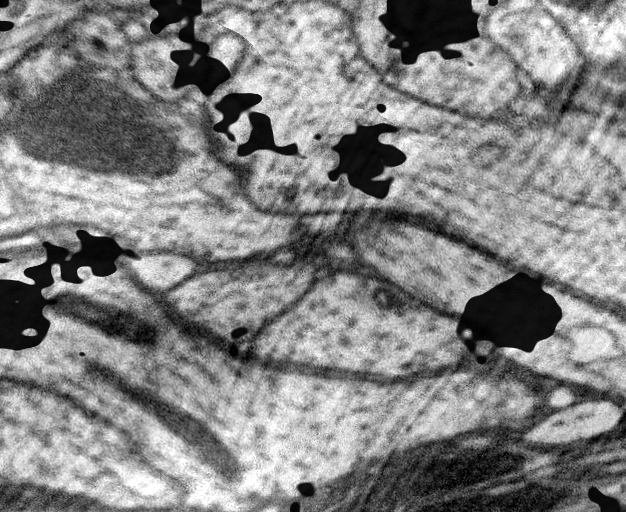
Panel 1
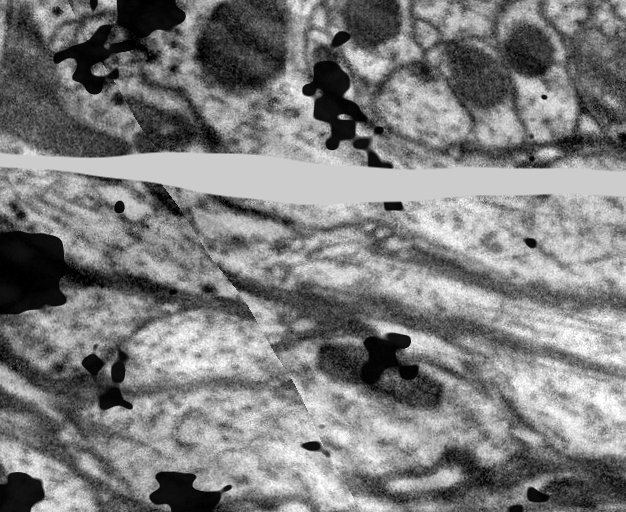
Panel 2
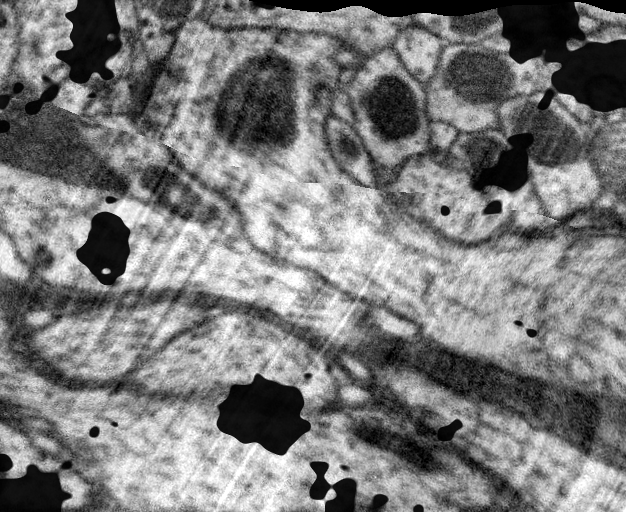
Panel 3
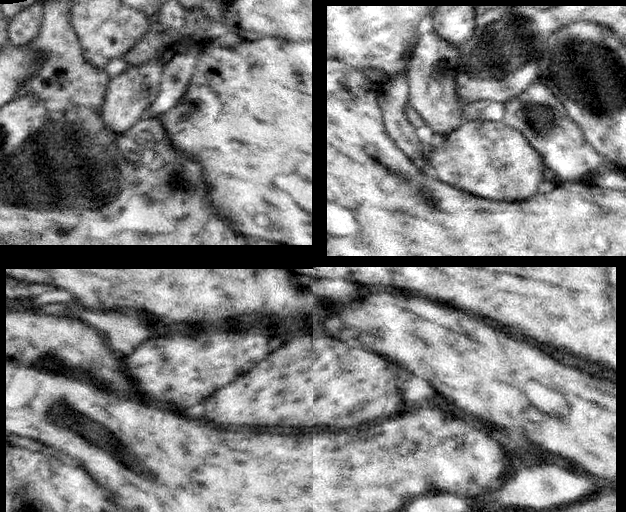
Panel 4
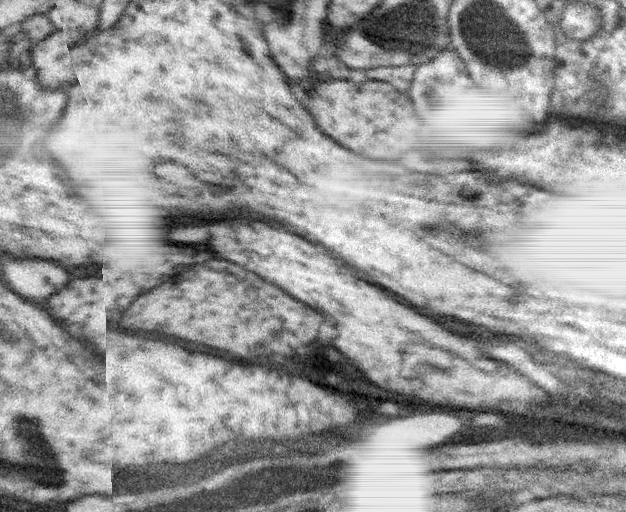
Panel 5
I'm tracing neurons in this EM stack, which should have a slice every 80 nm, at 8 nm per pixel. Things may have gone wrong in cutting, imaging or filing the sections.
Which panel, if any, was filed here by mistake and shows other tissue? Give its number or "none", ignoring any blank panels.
none

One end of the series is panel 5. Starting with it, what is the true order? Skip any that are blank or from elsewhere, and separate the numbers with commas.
5, 1, 4, 3, 2

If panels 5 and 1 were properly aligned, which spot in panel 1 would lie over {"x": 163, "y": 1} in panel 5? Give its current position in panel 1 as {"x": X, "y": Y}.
{"x": 254, "y": 22}

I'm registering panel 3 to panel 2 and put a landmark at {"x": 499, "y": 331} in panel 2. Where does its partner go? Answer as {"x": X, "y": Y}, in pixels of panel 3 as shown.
{"x": 518, "y": 416}

